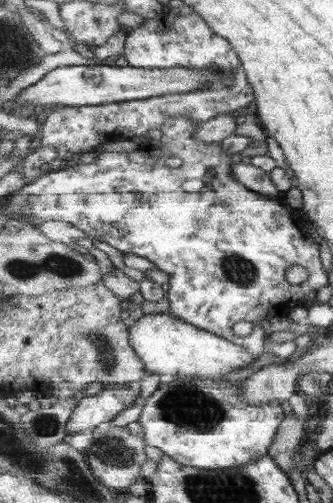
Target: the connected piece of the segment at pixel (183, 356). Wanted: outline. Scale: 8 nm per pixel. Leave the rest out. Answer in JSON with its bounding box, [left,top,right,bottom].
[130,311,256,378]

